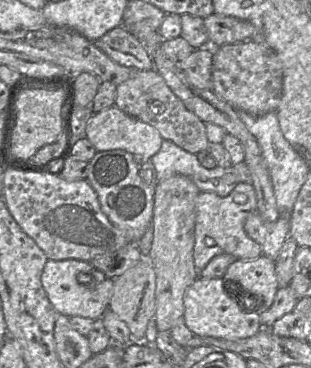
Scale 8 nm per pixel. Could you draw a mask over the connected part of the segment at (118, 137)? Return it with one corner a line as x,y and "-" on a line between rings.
115,105
93,113
86,126
86,138
97,152
118,149
145,159
155,155
163,141
160,133
153,126
129,116

